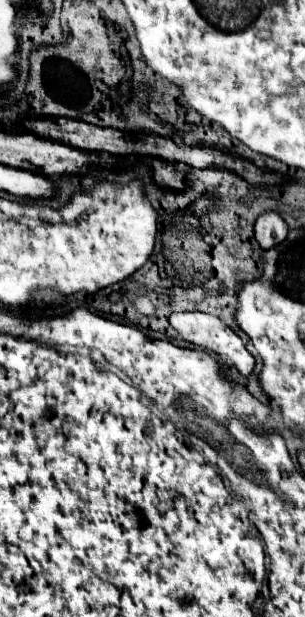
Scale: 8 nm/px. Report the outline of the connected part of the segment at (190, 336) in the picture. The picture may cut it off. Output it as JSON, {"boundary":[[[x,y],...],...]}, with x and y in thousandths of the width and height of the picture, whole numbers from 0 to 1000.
{"boundary":[[[584,506],[557,512],[557,525],[603,551],[748,580],[793,609],[813,613],[826,606],[839,590],[833,577],[807,567],[787,545],[721,515],[669,506]]]}

